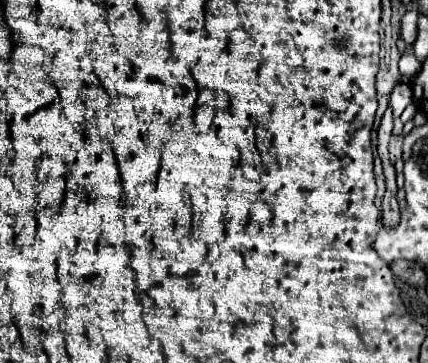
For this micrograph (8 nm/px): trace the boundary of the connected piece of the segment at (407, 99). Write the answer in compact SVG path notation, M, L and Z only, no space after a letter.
M398 83L392 91L392 109L394 117L400 117L402 111L412 103L412 87L406 83Z

